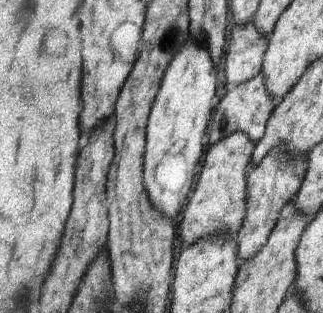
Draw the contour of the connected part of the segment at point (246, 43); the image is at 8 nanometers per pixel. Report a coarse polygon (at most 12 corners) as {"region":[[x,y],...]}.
{"region":[[233,25],[223,71],[233,87],[260,72],[266,37]]}

